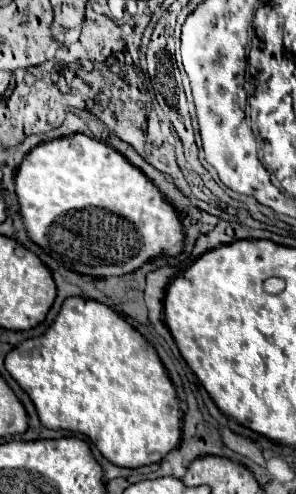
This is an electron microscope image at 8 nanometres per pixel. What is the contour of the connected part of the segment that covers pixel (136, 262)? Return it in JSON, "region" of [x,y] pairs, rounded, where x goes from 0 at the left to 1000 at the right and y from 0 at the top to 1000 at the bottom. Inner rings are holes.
{"region":[[[264,269],[122,294],[61,338],[47,370],[95,480],[257,553],[426,557],[541,512],[615,508],[622,468],[581,415],[466,338],[318,277]]]}

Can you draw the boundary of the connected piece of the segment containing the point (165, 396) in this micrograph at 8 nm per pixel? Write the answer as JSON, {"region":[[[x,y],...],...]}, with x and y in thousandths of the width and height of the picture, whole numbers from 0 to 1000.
{"region":[[[284,601],[223,605],[162,670],[128,686],[88,686],[47,702],[20,719],[14,739],[41,767],[108,808],[149,864],[291,881],[331,905],[345,925],[399,945],[534,937],[608,897],[608,824],[547,731],[520,702],[351,613]]]}

